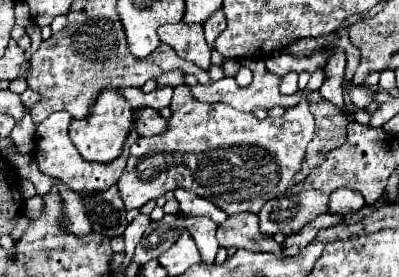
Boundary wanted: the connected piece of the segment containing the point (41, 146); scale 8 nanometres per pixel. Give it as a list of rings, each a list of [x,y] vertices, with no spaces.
[[[58,111],[58,113],[52,113],[46,121],[42,121],[38,125],[38,129],[36,129],[36,147],[34,147],[34,153],[32,153],[34,161],[38,163],[38,169],[42,173],[54,177],[54,179],[60,179],[70,191],[74,191],[78,195],[90,195],[90,193],[110,189],[114,183],[118,183],[118,179],[120,179],[120,175],[126,167],[130,147],[140,137],[138,131],[136,131],[136,123],[132,123],[132,129],[130,129],[128,139],[124,143],[124,149],[114,161],[110,161],[110,163],[90,163],[90,161],[84,161],[80,157],[80,153],[76,151],[76,147],[72,145],[70,137],[68,137],[70,121],[72,121],[72,117],[66,111]]]

